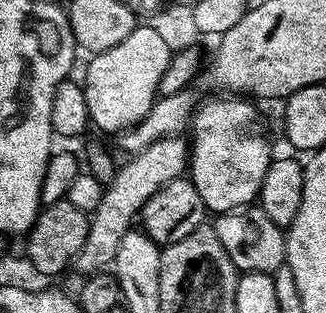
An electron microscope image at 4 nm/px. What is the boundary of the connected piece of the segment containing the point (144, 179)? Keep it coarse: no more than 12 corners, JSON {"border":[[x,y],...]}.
{"border":[[178,136],[132,155],[105,187],[72,269],[108,271],[146,200],[186,173]]}

